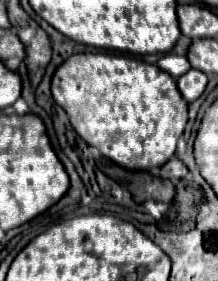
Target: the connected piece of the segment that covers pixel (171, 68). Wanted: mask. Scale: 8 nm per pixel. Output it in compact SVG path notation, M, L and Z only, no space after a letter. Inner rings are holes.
M165 55L165 57L161 57L159 59L159 67L163 71L169 71L169 75L173 75L175 79L185 75L191 69L187 57L179 57L179 55Z

